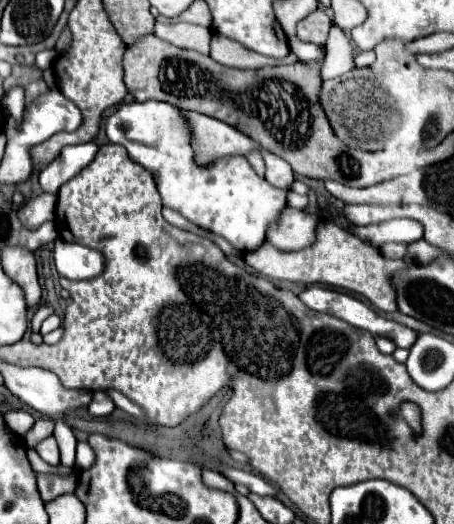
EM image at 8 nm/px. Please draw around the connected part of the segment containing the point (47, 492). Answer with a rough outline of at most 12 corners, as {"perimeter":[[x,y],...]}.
{"perimeter":[[77,473],[37,475],[41,499],[47,503],[75,493]]}

